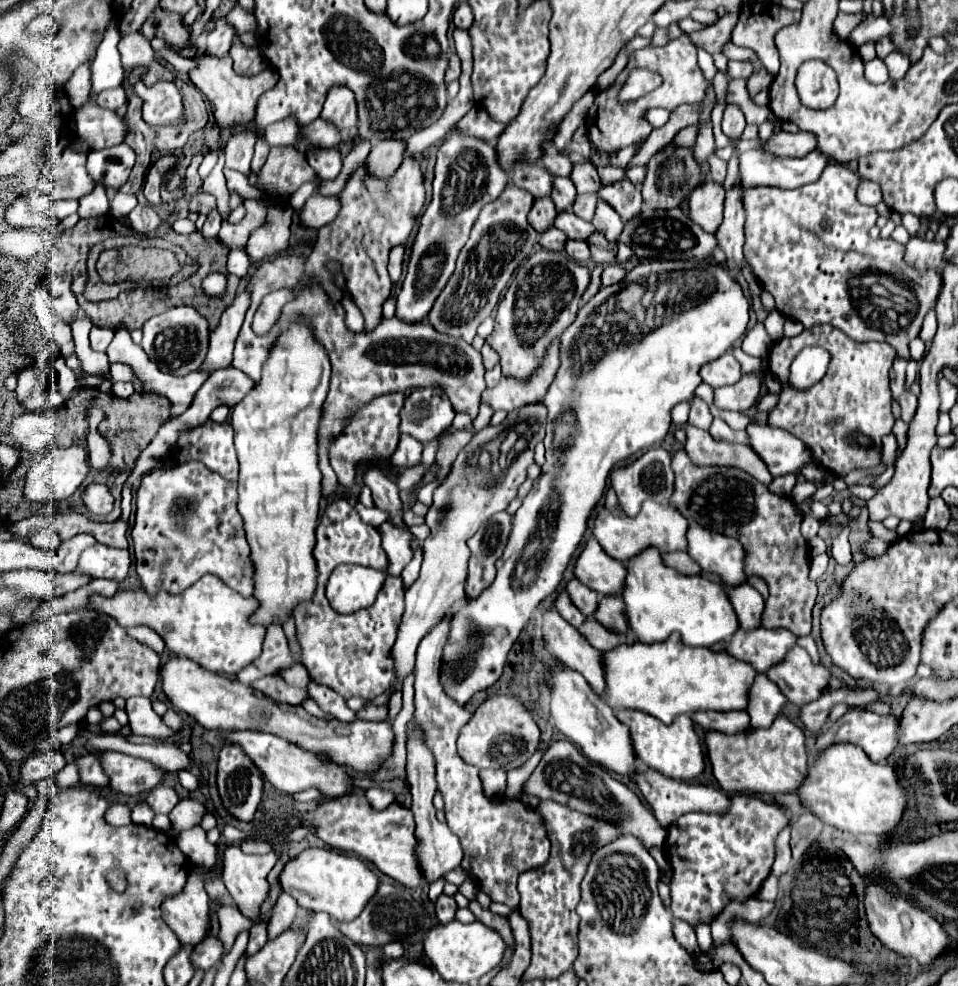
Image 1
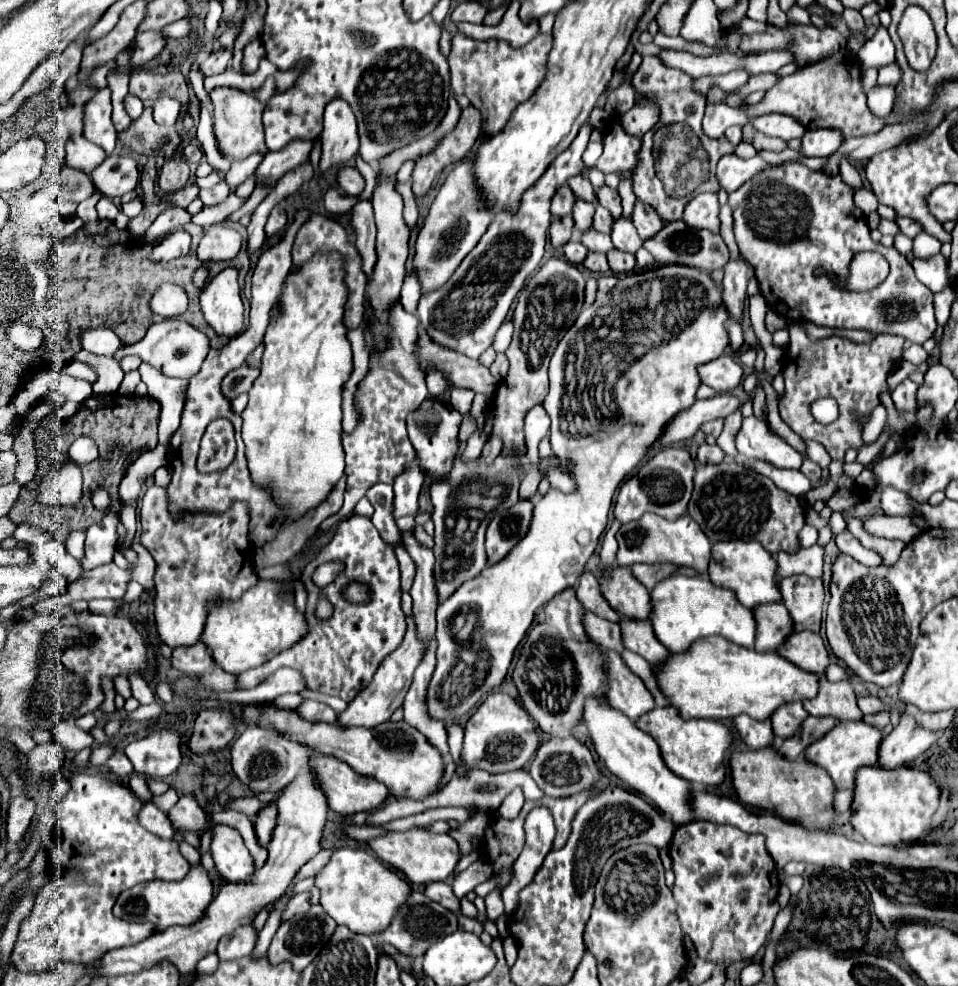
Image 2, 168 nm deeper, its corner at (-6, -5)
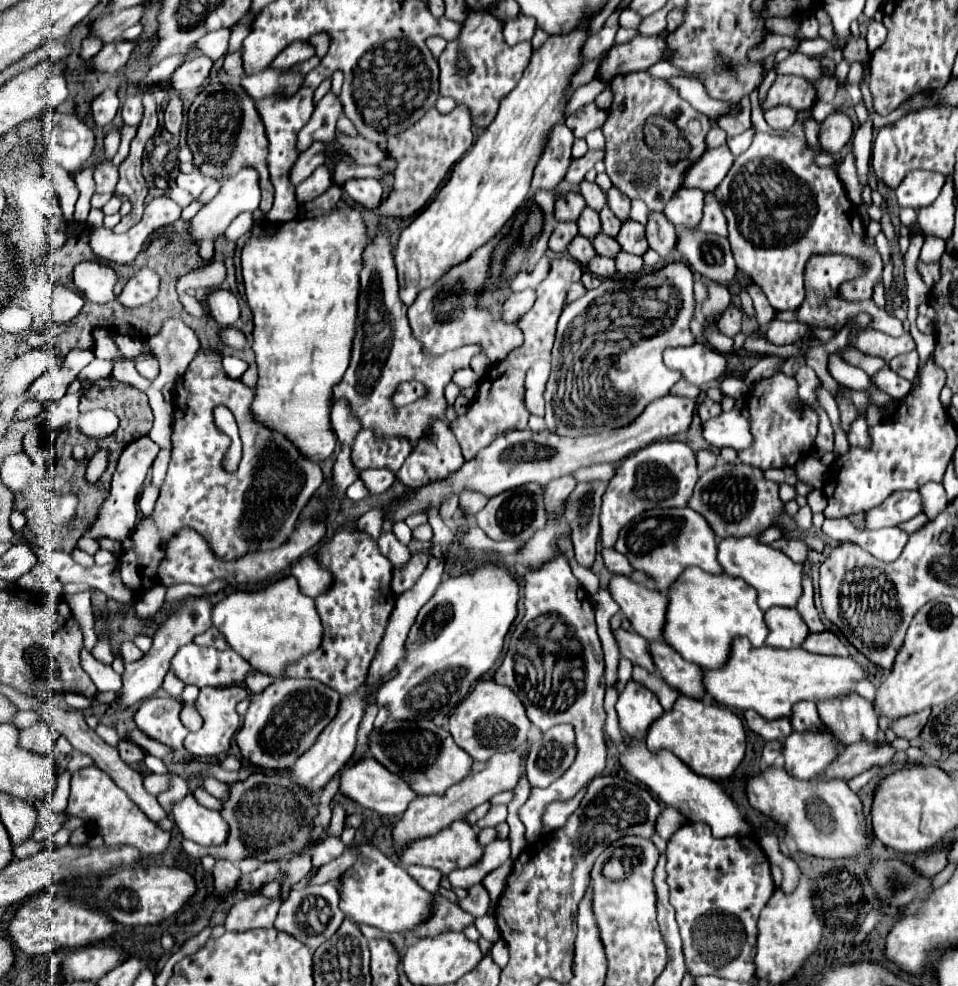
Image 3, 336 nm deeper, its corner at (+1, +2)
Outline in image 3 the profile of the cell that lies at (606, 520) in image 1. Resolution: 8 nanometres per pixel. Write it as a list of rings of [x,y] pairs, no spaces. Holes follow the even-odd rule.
[[[689,507],[649,509],[621,529],[613,549],[623,553],[637,571],[645,571],[661,593],[667,593],[679,573],[691,565],[697,565],[707,573],[723,573],[717,563],[717,543],[709,523]]]

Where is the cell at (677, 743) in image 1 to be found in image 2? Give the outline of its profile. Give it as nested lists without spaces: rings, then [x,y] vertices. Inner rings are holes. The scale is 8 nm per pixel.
[[[672,706],[654,708],[636,724],[658,742],[668,768],[672,768],[672,772],[676,772],[678,776],[684,776],[684,780],[704,786],[718,786],[724,782],[726,756],[734,742],[734,732],[726,724],[718,720],[684,720],[678,708]]]

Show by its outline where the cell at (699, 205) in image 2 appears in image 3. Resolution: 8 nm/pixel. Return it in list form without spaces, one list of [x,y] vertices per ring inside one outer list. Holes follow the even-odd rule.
[[[679,189],[663,213],[677,229],[697,227],[703,217],[703,199],[705,191],[701,189]]]

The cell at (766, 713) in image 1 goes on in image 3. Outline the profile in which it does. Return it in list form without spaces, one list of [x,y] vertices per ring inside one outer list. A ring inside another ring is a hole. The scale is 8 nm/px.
[[[801,701],[801,705],[797,705],[797,709],[793,709],[789,721],[791,721],[791,725],[793,725],[793,731],[817,729],[817,727],[823,725],[813,701]]]

